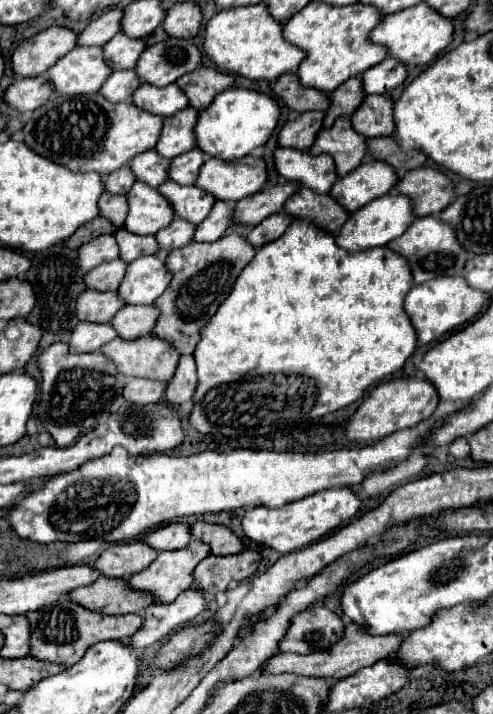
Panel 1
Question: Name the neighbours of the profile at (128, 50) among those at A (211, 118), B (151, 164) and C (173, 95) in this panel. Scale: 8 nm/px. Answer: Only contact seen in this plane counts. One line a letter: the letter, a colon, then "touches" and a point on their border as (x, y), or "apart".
A: apart
B: apart
C: apart

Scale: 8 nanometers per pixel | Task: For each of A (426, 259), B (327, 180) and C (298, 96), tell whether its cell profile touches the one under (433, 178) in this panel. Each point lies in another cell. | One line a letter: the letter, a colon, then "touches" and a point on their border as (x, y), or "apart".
A: touches (426, 216)
B: apart
C: apart

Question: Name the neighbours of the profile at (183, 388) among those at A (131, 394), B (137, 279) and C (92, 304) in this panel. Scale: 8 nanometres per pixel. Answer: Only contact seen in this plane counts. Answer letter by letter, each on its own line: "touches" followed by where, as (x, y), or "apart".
A: touches (164, 390)
B: apart
C: apart

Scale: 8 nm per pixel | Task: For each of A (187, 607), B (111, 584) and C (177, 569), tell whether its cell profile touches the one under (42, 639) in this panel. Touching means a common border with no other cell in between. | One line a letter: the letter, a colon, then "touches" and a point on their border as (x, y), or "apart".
A: touches (140, 627)
B: touches (101, 612)
C: apart

